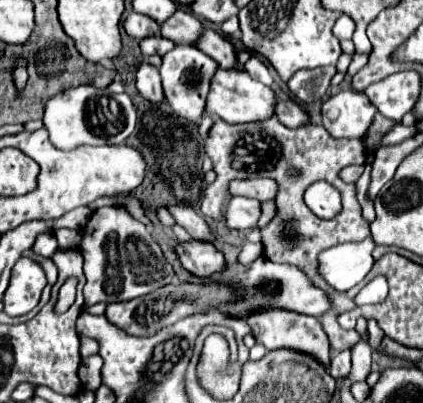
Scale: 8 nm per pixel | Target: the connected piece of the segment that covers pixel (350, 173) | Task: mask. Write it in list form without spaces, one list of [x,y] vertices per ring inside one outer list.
[[[345,166],[341,172],[339,172],[339,178],[343,182],[357,182],[357,178],[361,176],[363,172],[363,166]]]

